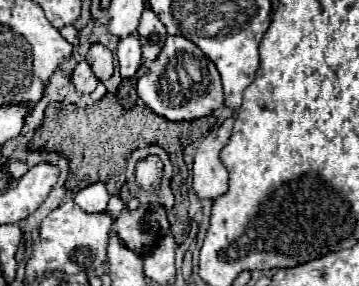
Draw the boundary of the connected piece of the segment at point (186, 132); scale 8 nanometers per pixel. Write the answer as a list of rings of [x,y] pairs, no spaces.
[[[108,92],[102,100],[90,106],[76,106],[76,104],[62,104],[62,102],[50,104],[46,108],[46,118],[42,126],[36,130],[28,146],[30,150],[62,152],[70,160],[70,176],[66,180],[68,190],[78,192],[94,182],[102,182],[106,184],[110,194],[120,194],[120,188],[126,182],[126,164],[134,150],[150,146],[150,144],[162,146],[174,164],[170,186],[176,196],[176,204],[172,210],[168,210],[170,234],[174,236],[176,244],[182,244],[190,230],[188,188],[184,186],[184,180],[188,177],[188,169],[183,160],[182,142],[186,138],[186,146],[192,144],[200,136],[206,136],[214,124],[216,124],[216,116],[204,116],[204,118],[186,120],[186,122],[170,122],[158,116],[156,112],[152,112],[148,106],[140,106],[140,104],[136,104],[130,110],[124,110],[116,94]]]

